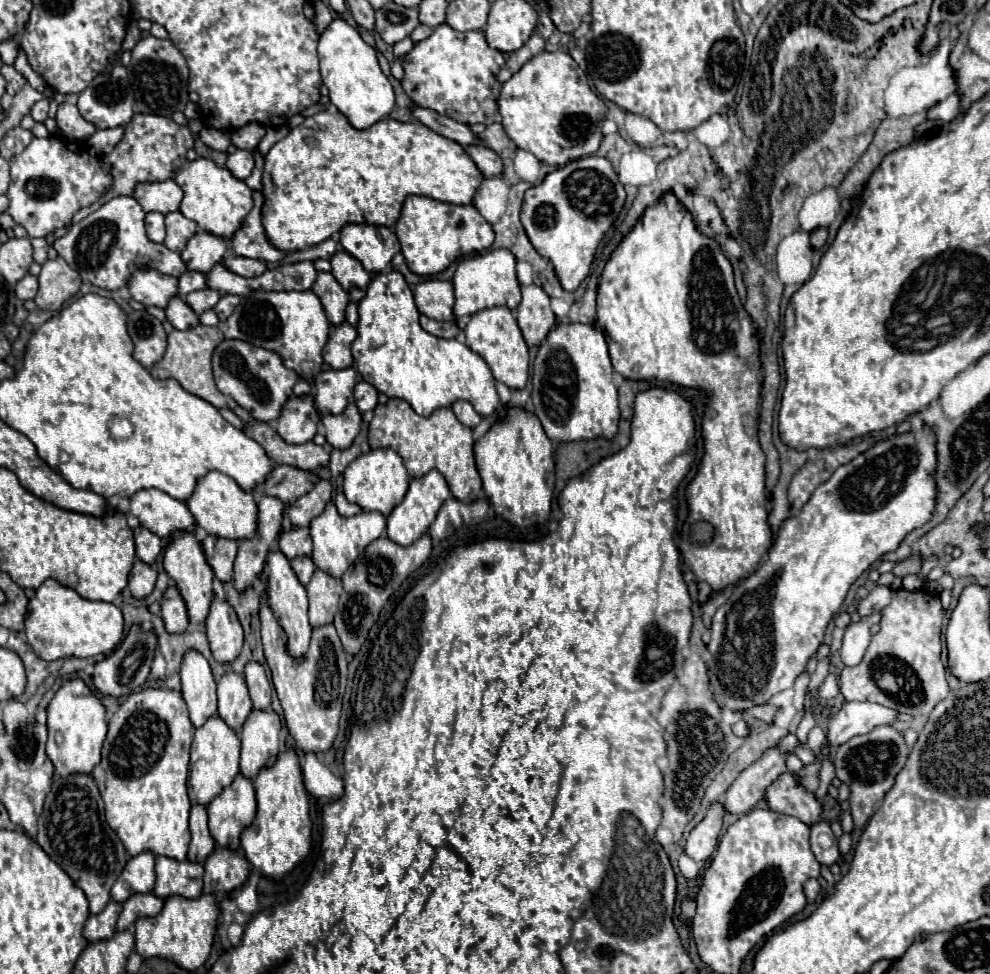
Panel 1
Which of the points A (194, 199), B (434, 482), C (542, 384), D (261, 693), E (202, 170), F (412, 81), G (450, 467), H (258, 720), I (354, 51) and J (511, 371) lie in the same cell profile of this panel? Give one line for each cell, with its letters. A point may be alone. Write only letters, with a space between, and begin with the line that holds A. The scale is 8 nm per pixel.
A E
B
C
D
F
G
H
I
J

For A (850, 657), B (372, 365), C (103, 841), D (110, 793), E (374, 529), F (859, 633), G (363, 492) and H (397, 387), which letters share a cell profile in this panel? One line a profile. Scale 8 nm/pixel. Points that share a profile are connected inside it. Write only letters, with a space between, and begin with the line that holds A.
A F
B H
C
D
E
G

